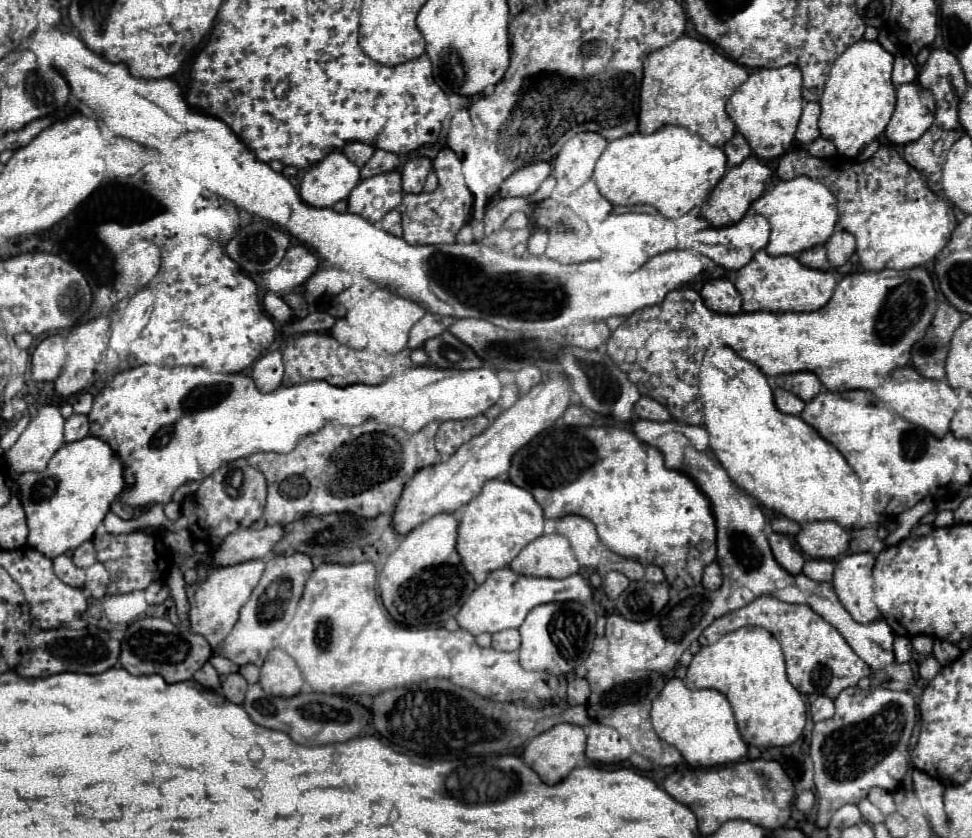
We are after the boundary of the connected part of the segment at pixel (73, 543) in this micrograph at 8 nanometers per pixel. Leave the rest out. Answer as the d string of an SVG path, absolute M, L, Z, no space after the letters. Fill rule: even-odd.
M87 436L79 442L63 444L43 472L17 474L15 484L29 526L27 544L49 558L57 558L69 548L77 548L93 538L95 528L103 522L111 503L123 490L123 470L107 442Z

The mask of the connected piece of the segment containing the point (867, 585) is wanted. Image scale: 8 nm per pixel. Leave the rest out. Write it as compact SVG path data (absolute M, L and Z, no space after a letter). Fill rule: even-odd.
M871 552L847 554L835 564L833 588L843 602L845 610L861 624L875 622L881 612L875 604L873 572L875 556Z

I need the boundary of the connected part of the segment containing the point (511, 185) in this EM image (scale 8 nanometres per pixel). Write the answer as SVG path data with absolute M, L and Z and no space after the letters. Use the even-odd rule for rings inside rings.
M549 162L527 164L515 170L515 174L511 174L511 178L507 178L501 184L499 194L501 196L531 196L549 174L551 174Z

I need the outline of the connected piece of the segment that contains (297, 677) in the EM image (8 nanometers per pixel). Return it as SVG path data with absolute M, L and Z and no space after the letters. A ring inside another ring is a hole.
M281 648L271 650L267 662L261 668L261 686L267 694L291 698L303 688L303 674L297 662Z

